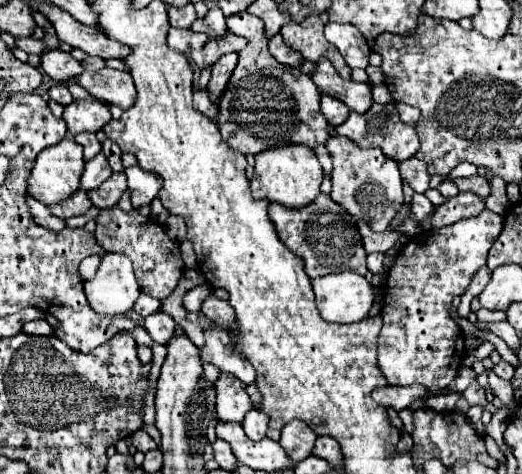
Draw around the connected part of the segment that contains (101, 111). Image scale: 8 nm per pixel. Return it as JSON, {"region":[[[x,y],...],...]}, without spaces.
{"region":[[[100,99],[72,101],[70,105],[64,107],[62,117],[64,117],[64,121],[68,125],[68,133],[72,137],[76,137],[78,133],[84,133],[84,131],[96,133],[112,119],[110,109]]]}

